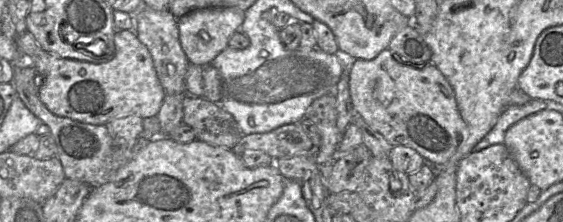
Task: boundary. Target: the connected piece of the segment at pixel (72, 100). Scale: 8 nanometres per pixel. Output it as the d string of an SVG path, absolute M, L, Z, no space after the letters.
M131 30L117 31L114 36L114 46L113 57L103 63L61 58L47 52L29 58L29 65L43 76L38 96L48 110L54 115L92 125L106 125L115 118L129 115L136 115L142 119L157 116L166 93L157 77L149 50Z

